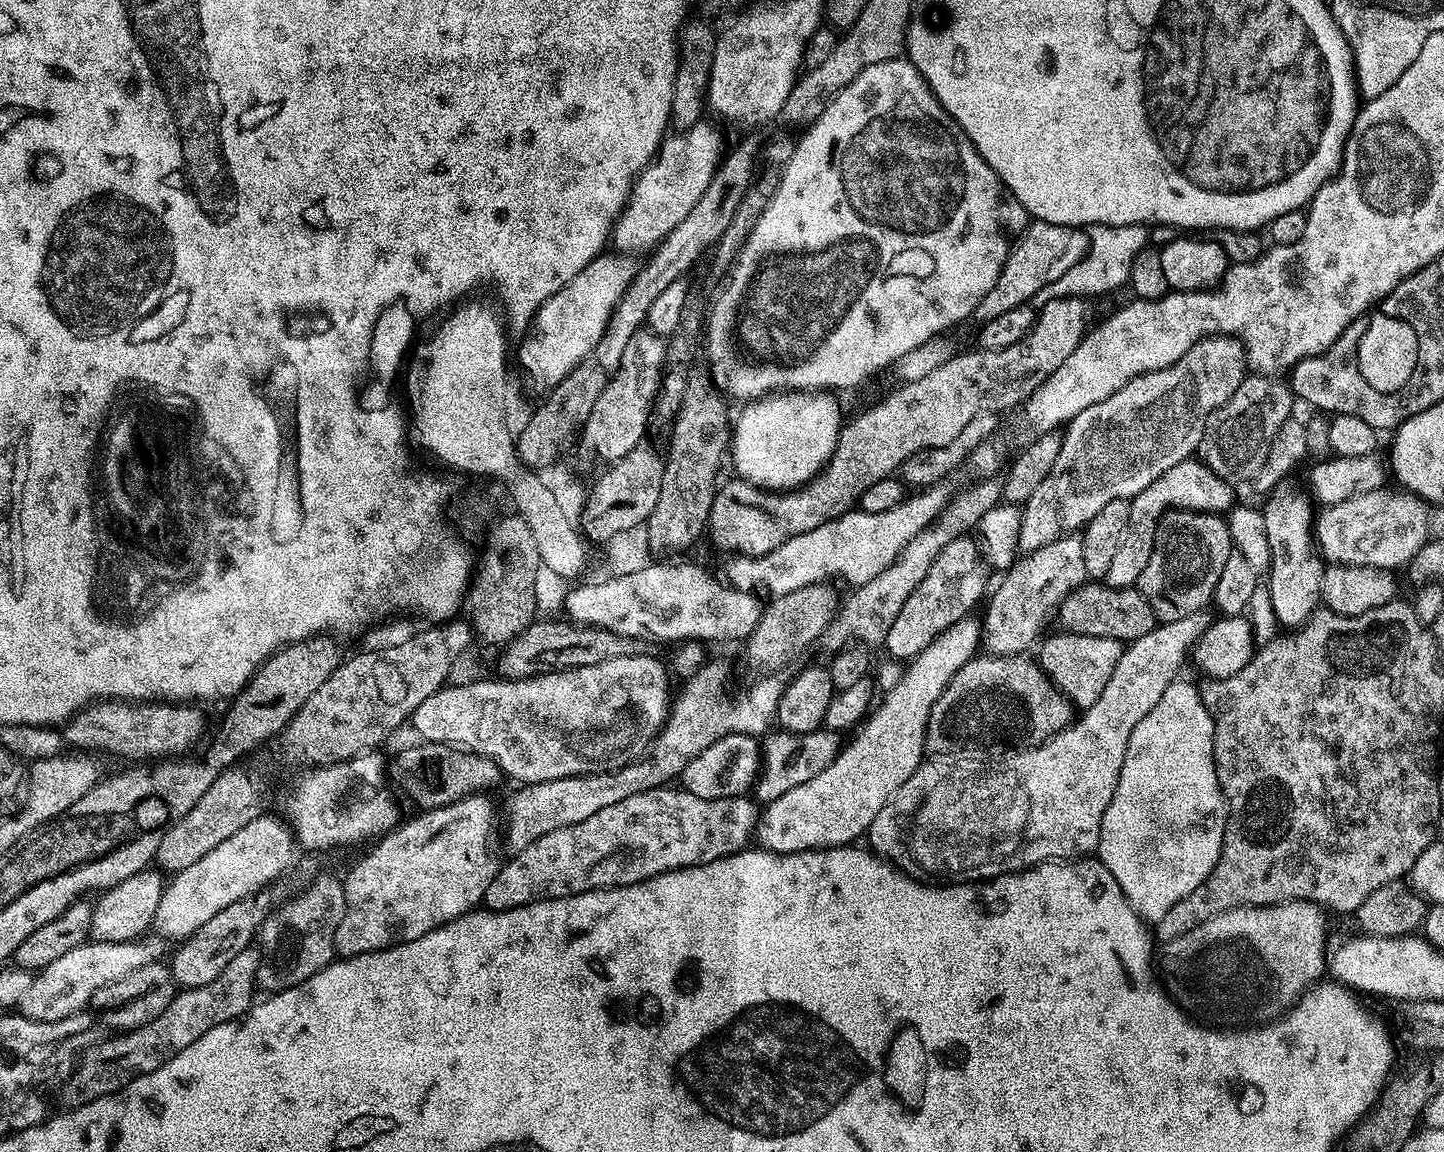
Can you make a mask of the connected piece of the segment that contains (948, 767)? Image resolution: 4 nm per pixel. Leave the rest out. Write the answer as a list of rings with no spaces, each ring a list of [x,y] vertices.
[[[1208,610],[1186,614],[1186,618],[1174,622],[1157,623],[1150,634],[1142,634],[1142,638],[1131,641],[1122,658],[1118,658],[1110,682],[1106,682],[1102,694],[1098,694],[1098,702],[1083,709],[1081,720],[1080,717],[1073,719],[1068,727],[1050,737],[1045,744],[1013,751],[1013,756],[989,768],[972,760],[976,758],[932,758],[921,763],[920,768],[898,786],[886,806],[878,810],[878,818],[870,822],[866,833],[867,847],[880,859],[896,865],[912,880],[937,886],[993,880],[995,876],[1022,872],[1037,864],[1068,862],[1095,853],[1100,847],[1102,816],[1114,798],[1134,726],[1158,706],[1158,698],[1162,698],[1166,686],[1183,673],[1180,671],[1184,663],[1189,663],[1192,648],[1213,619],[1213,613]]]

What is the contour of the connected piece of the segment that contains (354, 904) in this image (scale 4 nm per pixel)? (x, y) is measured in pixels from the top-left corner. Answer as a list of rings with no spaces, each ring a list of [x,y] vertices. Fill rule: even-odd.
[[[473,794],[455,800],[441,808],[421,811],[413,820],[403,823],[383,833],[371,845],[372,848],[352,869],[348,877],[343,877],[346,910],[336,931],[336,956],[347,958],[361,956],[367,952],[381,952],[383,948],[393,948],[395,944],[405,944],[411,940],[430,934],[430,930],[451,924],[454,918],[465,916],[483,901],[486,886],[496,877],[500,869],[501,857],[496,857],[492,847],[498,844],[498,828],[492,825],[498,812],[492,809],[487,795]]]

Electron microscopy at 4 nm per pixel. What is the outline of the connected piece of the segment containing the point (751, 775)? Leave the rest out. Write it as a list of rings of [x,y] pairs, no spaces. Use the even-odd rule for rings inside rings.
[[[745,732],[726,734],[726,738],[718,738],[702,754],[690,758],[680,772],[678,784],[683,791],[694,794],[694,798],[730,798],[743,796],[753,787],[757,773],[761,767],[761,745],[757,737],[747,736]]]

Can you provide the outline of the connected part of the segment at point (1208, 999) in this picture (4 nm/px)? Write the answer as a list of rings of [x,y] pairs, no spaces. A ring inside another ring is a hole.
[[[1291,900],[1285,904],[1251,904],[1245,908],[1226,910],[1222,914],[1210,918],[1210,922],[1202,922],[1202,926],[1194,926],[1194,930],[1186,930],[1186,934],[1169,940],[1163,945],[1164,976],[1162,972],[1162,983],[1168,995],[1171,996],[1185,1012],[1195,1017],[1197,1021],[1203,1022],[1209,1026],[1219,1026],[1221,1028],[1236,1030],[1241,1027],[1242,1022],[1251,1022],[1253,1025],[1259,1026],[1274,1020],[1279,1020],[1309,988],[1313,987],[1313,985],[1323,977],[1320,975],[1325,975],[1326,944],[1324,948],[1324,939],[1328,936],[1328,919],[1330,919],[1329,913],[1321,908],[1319,904],[1306,902],[1305,900]]]

